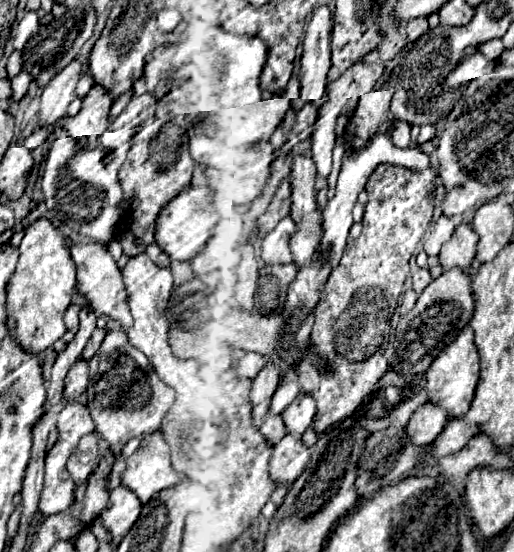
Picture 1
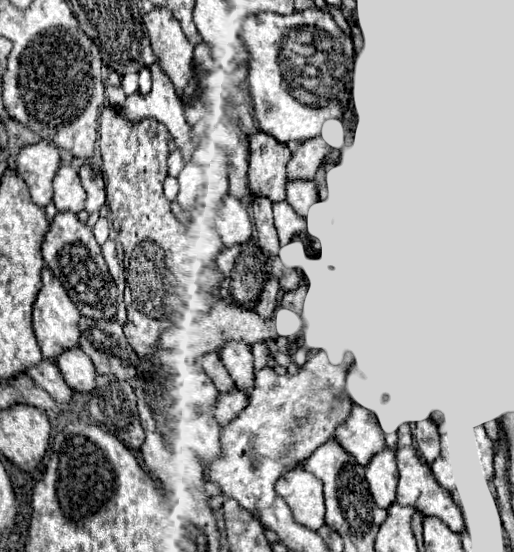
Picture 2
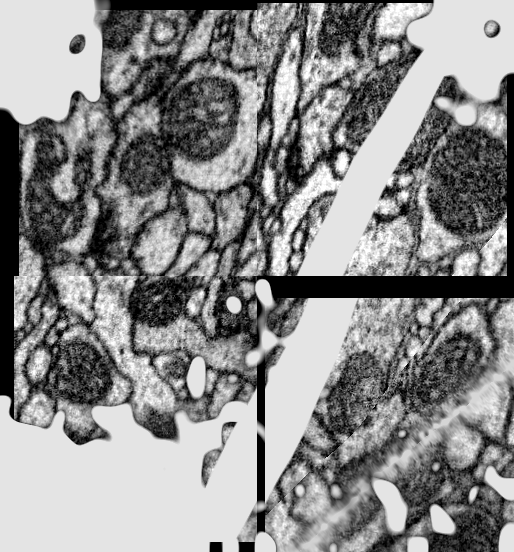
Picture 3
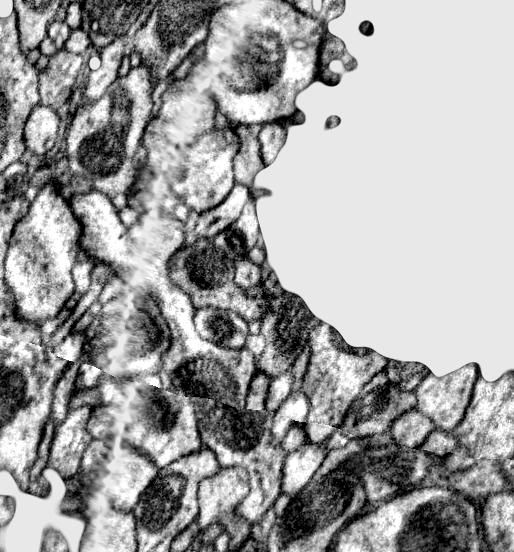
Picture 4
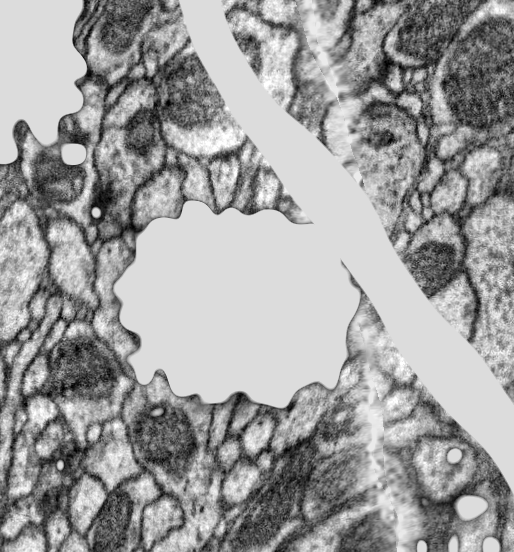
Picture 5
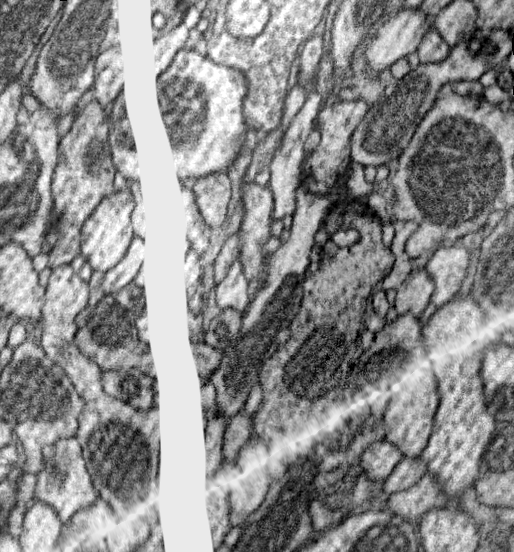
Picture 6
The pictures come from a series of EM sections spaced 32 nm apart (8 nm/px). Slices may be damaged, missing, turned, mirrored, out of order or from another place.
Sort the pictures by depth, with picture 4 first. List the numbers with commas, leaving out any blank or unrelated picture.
4, 6, 5, 1, 3, 2

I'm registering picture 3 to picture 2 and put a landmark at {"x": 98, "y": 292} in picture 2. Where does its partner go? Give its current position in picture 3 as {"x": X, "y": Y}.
{"x": 434, "y": 379}

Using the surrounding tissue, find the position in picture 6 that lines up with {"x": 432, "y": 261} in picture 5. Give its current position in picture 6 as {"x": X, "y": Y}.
{"x": 394, "y": 364}

